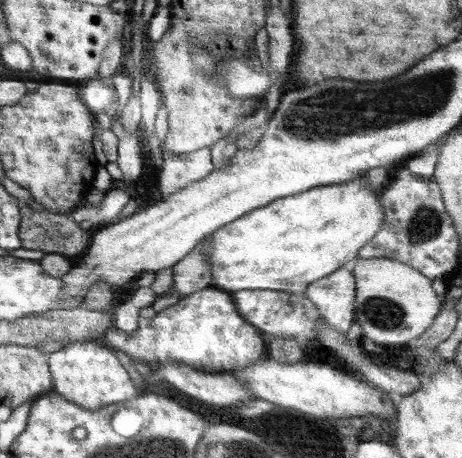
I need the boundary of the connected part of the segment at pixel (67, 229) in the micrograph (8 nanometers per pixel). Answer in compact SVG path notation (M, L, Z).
M21 206L19 227L23 248L58 253L71 258L85 253L90 235L69 215L37 211L30 206Z

